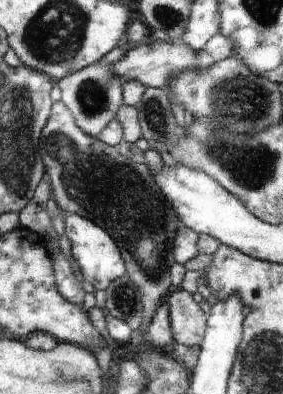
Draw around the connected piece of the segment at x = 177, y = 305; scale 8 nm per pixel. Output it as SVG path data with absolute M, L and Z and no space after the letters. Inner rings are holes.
M180 287L170 292L164 302L169 305L175 343L200 347L205 340L208 314L200 309L189 292Z

